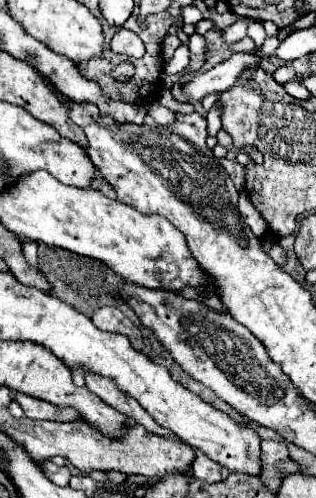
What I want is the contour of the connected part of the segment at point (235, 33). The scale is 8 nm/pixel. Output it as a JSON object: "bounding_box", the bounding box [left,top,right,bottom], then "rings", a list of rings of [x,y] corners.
{"bounding_box":[223,19,246,44],"rings":[[[238,19],[236,23],[223,32],[223,40],[228,44],[236,43],[244,37],[246,37],[246,21],[244,19]]]}

